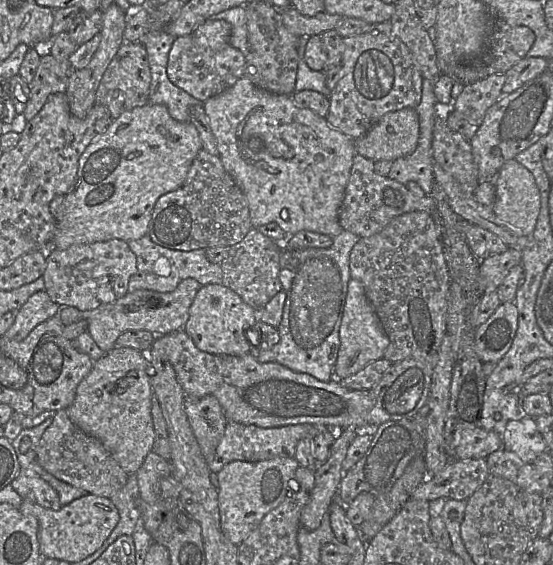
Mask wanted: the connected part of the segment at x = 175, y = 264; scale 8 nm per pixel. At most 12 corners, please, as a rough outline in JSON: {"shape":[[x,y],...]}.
{"shape":[[148,234],[129,241],[136,290],[172,292],[195,279],[223,283],[221,264],[205,249],[180,251]]}

